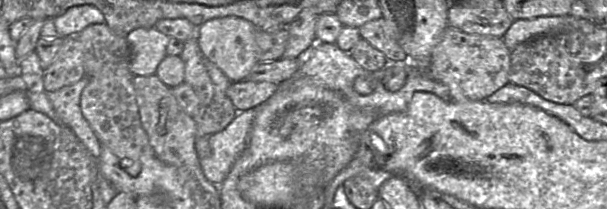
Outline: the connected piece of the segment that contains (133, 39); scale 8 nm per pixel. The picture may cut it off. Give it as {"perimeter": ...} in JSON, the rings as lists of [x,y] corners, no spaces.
{"perimeter":[[[155,27],[136,28],[128,33],[129,69],[134,76],[153,75],[166,57],[169,37]]]}

